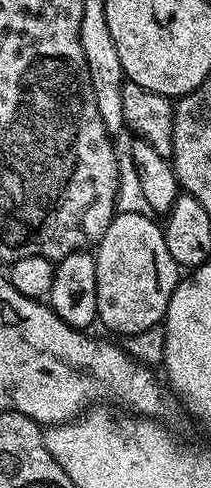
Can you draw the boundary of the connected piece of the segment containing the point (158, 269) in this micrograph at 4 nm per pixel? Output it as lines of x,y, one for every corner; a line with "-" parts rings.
116,212
109,227
103,232
98,245
94,246
95,270
97,271
97,321
111,333
120,333
124,339
149,331
166,318
169,299
181,280
181,266
169,255
165,247
165,235
160,222
154,216
143,214
123,214

